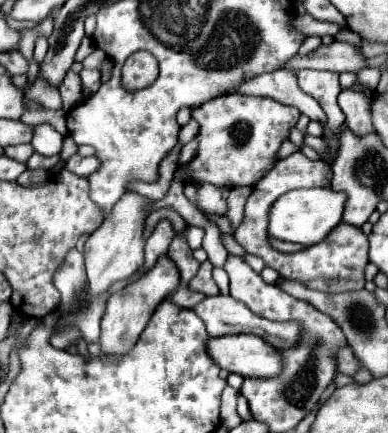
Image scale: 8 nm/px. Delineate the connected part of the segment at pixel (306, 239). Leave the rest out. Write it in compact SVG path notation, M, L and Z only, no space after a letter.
M295 189L285 195L281 195L269 209L269 237L289 241L289 243L301 243L305 247L319 243L325 239L325 235L341 221L345 205L345 195L335 193L331 189Z

